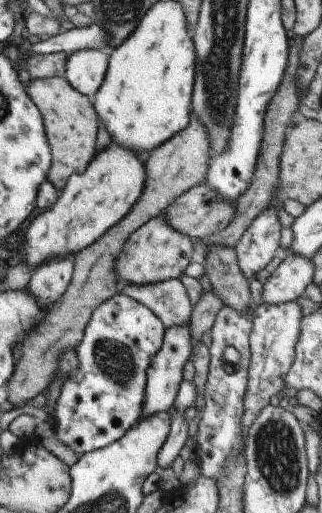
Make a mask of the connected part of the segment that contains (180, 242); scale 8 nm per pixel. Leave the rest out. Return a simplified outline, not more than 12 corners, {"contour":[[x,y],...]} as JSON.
{"contour":[[165,213],[130,238],[120,284],[181,280],[193,240]]}

